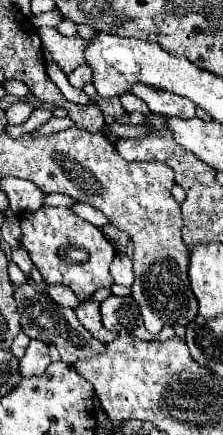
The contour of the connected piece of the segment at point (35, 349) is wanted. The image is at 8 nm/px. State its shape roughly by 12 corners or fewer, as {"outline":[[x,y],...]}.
{"outline":[[30,340],[20,360],[24,378],[40,376],[50,364],[48,344]]}

